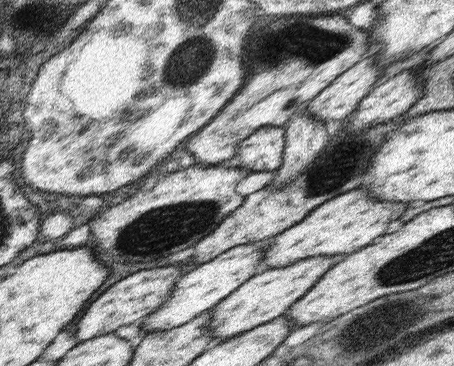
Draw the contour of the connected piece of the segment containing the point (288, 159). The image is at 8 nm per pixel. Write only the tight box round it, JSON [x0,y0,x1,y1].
[270,110,330,188]

